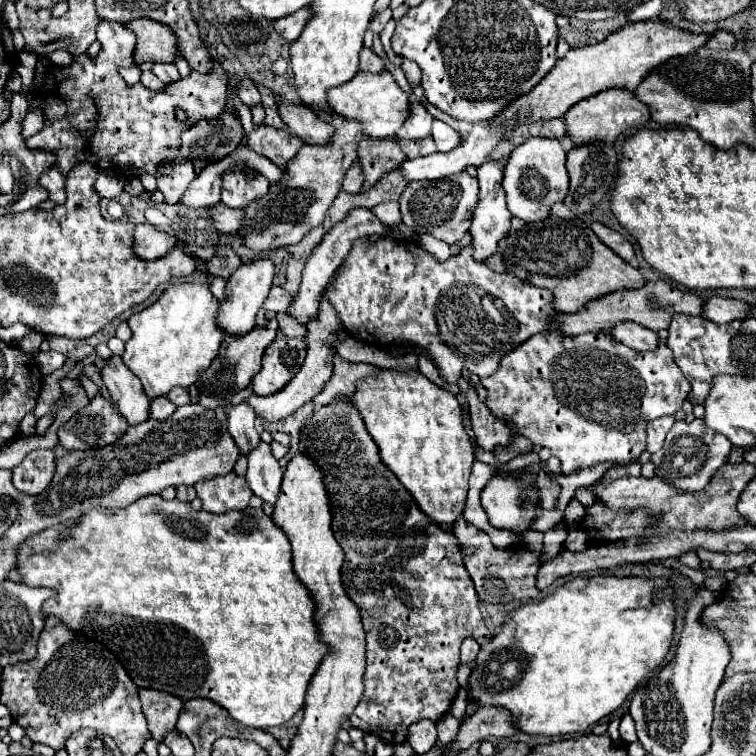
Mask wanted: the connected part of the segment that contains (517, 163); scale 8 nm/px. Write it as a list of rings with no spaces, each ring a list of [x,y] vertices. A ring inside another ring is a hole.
[[[530,137],[518,145],[506,167],[502,187],[506,191],[506,203],[514,217],[524,221],[540,221],[550,215],[550,207],[568,195],[568,171],[564,167],[566,151],[554,137]]]

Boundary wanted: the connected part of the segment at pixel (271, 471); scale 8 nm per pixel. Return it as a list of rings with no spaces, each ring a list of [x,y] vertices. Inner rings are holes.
[[[260,441],[256,447],[248,451],[246,457],[248,457],[248,473],[246,473],[248,487],[254,491],[254,495],[274,505],[282,485],[282,467],[274,459],[270,445]]]

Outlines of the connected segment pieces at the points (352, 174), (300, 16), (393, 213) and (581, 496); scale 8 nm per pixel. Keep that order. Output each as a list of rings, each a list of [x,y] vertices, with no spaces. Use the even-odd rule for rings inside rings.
[[[354,163],[354,165],[346,171],[342,189],[348,191],[348,193],[358,193],[358,191],[362,189],[362,183],[364,183],[364,171],[362,171],[360,163]]]
[[[304,7],[292,15],[286,15],[286,17],[280,17],[274,21],[274,27],[276,31],[286,37],[288,41],[294,41],[296,37],[300,37],[302,29],[306,27],[306,23],[312,19],[312,9],[310,7]]]
[[[384,201],[376,207],[372,207],[374,215],[378,215],[378,219],[384,223],[384,225],[390,225],[390,227],[398,227],[402,225],[402,215],[400,215],[400,207],[396,201]]]
[[[578,487],[575,490],[575,498],[580,501],[584,507],[590,507],[595,502],[592,490],[587,487]]]

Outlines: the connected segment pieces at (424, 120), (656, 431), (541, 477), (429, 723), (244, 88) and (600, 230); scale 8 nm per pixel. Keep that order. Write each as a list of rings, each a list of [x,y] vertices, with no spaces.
[[[414,101],[412,103],[412,115],[410,119],[400,127],[400,131],[396,133],[398,139],[422,139],[428,137],[432,129],[432,115],[428,113],[428,109]]]
[[[672,415],[668,417],[660,417],[652,423],[648,423],[648,447],[646,451],[648,453],[656,453],[656,449],[662,447],[664,439],[666,439],[666,433],[670,431],[670,427],[676,423],[676,419]]]
[[[540,461],[538,464],[537,484],[540,489],[538,505],[544,507],[544,509],[554,509],[556,507],[556,501],[558,501],[558,495],[560,495],[560,485],[556,483],[556,479],[546,477],[545,465],[546,462],[544,461]]]
[[[422,719],[410,727],[408,743],[420,755],[430,751],[432,745],[436,743],[436,739],[438,739],[438,731],[436,731],[436,721],[432,721],[432,719]]]
[[[244,79],[244,81],[240,83],[240,93],[238,93],[238,97],[240,97],[240,101],[242,101],[244,105],[248,105],[248,107],[254,107],[254,105],[262,103],[260,93],[258,93],[258,89],[256,89],[256,85],[254,85],[252,79]]]
[[[592,223],[592,231],[598,235],[598,239],[602,239],[624,261],[630,261],[634,257],[634,245],[626,237],[622,237],[620,233],[616,233],[614,229],[610,229],[602,223]]]

